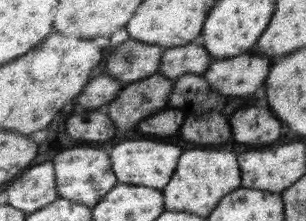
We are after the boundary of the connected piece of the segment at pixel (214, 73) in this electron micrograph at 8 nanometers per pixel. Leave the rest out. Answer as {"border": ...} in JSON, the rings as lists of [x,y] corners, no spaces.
{"border":[[[240,55],[229,59],[214,59],[205,77],[217,93],[229,97],[253,95],[267,81],[271,61],[261,55]]]}

